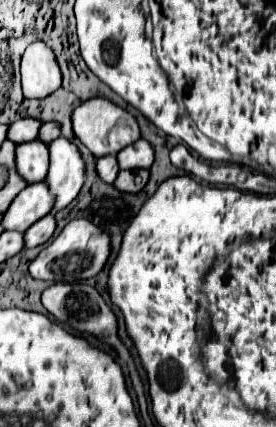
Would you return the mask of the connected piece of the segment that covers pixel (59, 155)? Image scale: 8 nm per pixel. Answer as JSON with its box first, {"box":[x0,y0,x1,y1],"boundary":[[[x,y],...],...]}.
{"box":[45,136,85,212],"boundary":[[[63,136],[49,144],[49,152],[51,164],[45,180],[51,192],[55,192],[55,212],[57,212],[77,198],[85,178],[85,160],[79,148]]]}

